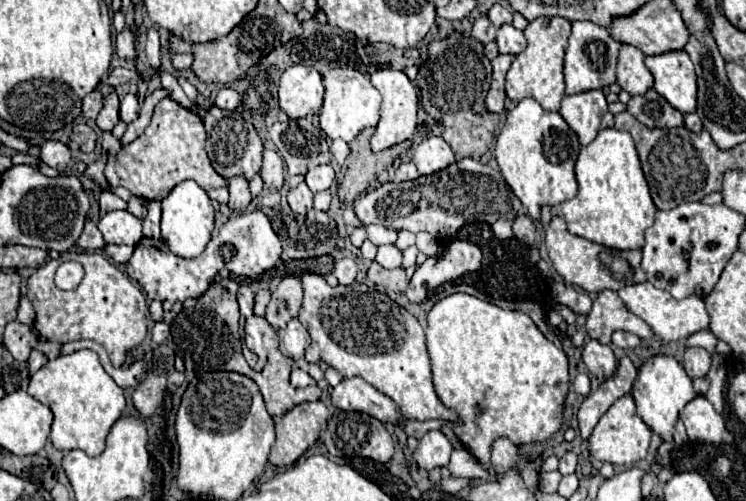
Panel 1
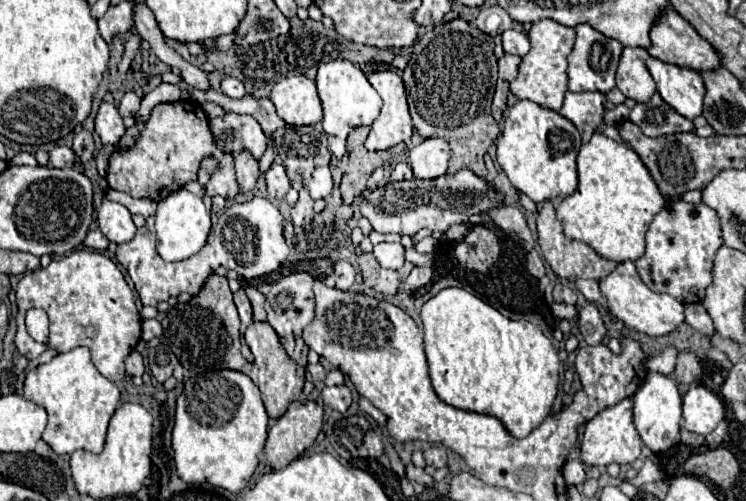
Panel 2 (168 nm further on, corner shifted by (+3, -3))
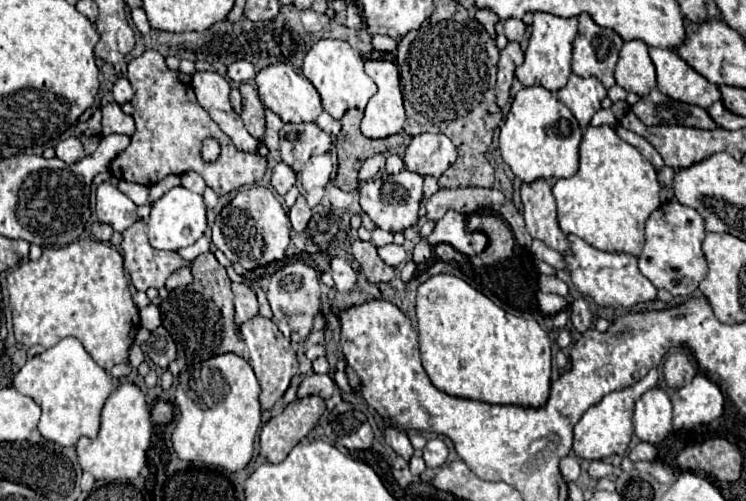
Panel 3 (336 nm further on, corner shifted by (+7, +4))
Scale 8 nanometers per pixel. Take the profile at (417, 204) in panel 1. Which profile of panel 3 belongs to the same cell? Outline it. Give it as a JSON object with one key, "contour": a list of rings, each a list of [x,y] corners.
{"contour":[[[401,171],[397,175],[385,175],[381,179],[367,181],[361,185],[361,207],[371,217],[371,221],[383,231],[405,231],[413,227],[419,219],[419,205],[423,199],[423,177],[411,171]]]}

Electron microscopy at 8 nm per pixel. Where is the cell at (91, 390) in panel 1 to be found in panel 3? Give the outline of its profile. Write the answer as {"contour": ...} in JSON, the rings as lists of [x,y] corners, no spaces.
{"contour":[[[67,337],[55,347],[29,359],[13,379],[19,393],[29,395],[41,409],[39,431],[47,441],[61,447],[75,445],[79,437],[95,439],[101,423],[101,409],[113,391],[111,375],[107,375],[85,351],[79,339]]]}

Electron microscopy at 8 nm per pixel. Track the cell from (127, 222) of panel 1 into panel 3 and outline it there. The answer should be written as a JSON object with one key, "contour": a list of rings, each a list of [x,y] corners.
{"contour":[[[101,183],[97,187],[97,217],[101,223],[113,227],[113,231],[123,233],[137,221],[135,203],[125,197],[115,185]]]}

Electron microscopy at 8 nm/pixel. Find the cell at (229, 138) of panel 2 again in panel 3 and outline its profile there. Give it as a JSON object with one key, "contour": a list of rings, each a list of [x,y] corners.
{"contour":[[[241,85],[241,95],[243,95],[243,113],[241,119],[245,123],[245,129],[255,137],[261,139],[265,133],[265,115],[263,115],[263,103],[255,91],[255,87]]]}

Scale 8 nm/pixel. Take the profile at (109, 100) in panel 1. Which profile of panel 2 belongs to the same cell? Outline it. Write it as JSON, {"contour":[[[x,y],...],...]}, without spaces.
{"contour":[[[103,102],[99,106],[97,118],[95,118],[95,130],[101,136],[103,144],[117,144],[119,138],[125,134],[123,118],[119,116],[119,112],[113,104]]]}

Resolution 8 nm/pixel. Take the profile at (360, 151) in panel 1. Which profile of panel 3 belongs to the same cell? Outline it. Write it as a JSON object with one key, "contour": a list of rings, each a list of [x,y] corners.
{"contour":[[[349,109],[345,117],[341,119],[341,135],[337,141],[337,157],[339,157],[339,169],[337,177],[333,179],[333,185],[341,191],[353,191],[357,189],[357,173],[365,159],[385,153],[399,145],[399,139],[403,135],[385,137],[385,139],[367,139],[359,131],[359,111]]]}

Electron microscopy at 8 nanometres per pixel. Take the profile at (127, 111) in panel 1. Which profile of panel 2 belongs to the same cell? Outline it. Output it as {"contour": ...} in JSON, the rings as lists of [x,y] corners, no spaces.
{"contour":[[[127,92],[123,98],[121,98],[121,104],[119,104],[119,114],[121,116],[135,116],[137,110],[139,110],[139,96],[135,92]]]}

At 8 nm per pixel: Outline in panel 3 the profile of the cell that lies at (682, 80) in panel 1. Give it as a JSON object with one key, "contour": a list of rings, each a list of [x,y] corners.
{"contour":[[[649,47],[649,55],[657,69],[657,89],[661,93],[703,109],[721,99],[719,87],[689,67],[673,49]]]}

